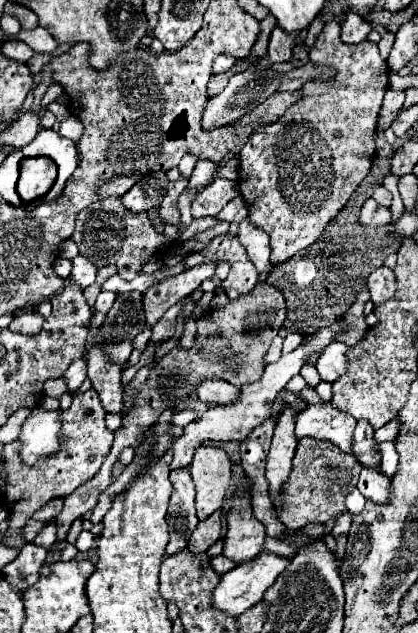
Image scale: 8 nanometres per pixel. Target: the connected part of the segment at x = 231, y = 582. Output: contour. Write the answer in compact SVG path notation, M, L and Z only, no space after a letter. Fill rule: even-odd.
M262 552L260 556L256 556L256 560L250 560L248 564L238 564L236 568L232 568L224 576L220 576L220 582L216 584L216 588L212 592L212 608L224 612L226 616L240 616L254 604L262 602L266 588L274 584L276 576L286 568L288 562L290 562L288 558L276 556L272 552Z

